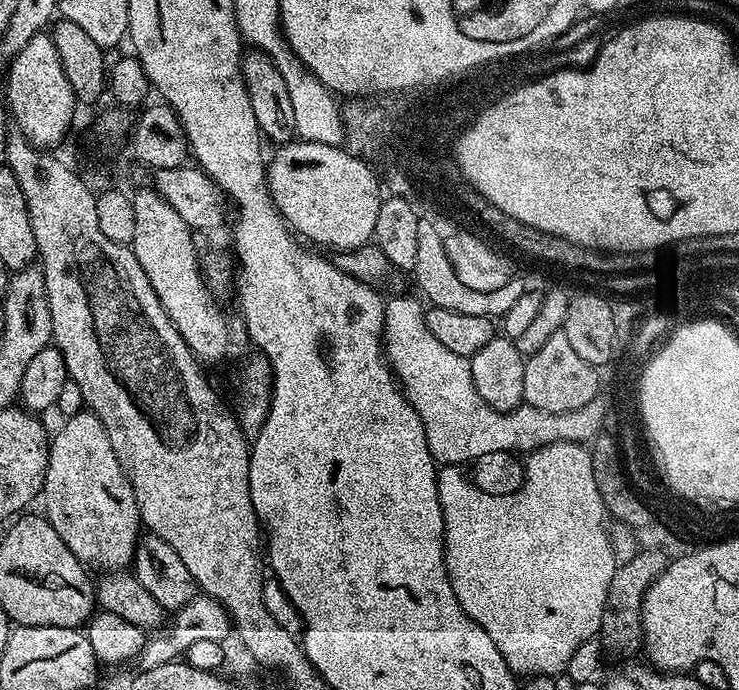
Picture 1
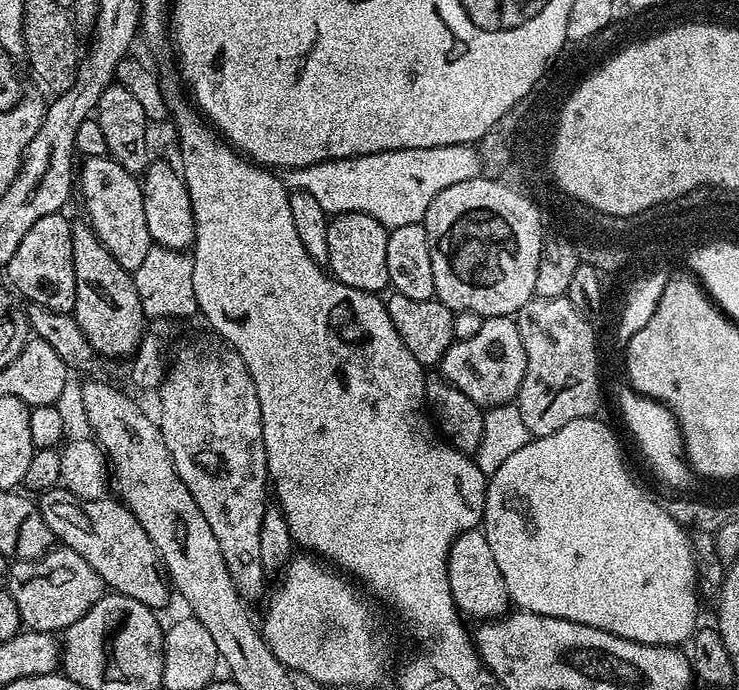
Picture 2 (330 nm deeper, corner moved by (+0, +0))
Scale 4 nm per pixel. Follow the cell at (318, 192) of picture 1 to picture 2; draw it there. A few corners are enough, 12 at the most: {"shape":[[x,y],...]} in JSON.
{"shape":[[370,214],[328,221],[331,275],[354,290],[389,287],[389,229]]}

